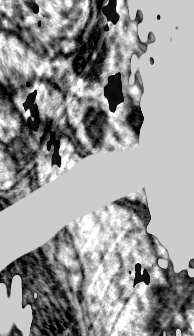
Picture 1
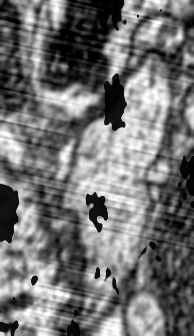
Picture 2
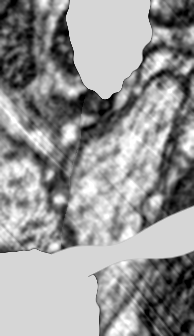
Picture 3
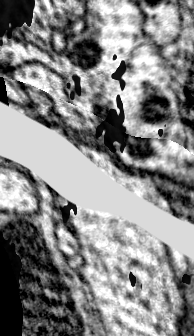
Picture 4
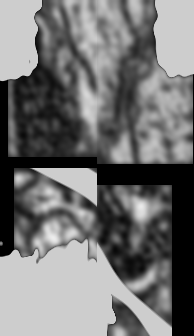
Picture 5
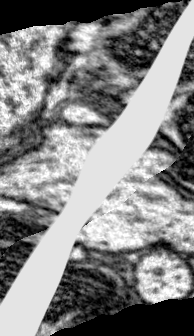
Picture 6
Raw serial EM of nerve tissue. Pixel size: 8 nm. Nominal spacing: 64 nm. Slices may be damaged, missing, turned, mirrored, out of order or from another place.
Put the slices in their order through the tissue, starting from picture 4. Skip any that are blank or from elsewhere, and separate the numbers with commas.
4, 1, 2, 3, 6, 5

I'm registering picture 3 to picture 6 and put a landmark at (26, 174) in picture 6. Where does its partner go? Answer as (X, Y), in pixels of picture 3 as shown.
(104, 239)

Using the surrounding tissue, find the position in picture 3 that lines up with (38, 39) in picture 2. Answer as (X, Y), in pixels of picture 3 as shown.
(49, 25)

